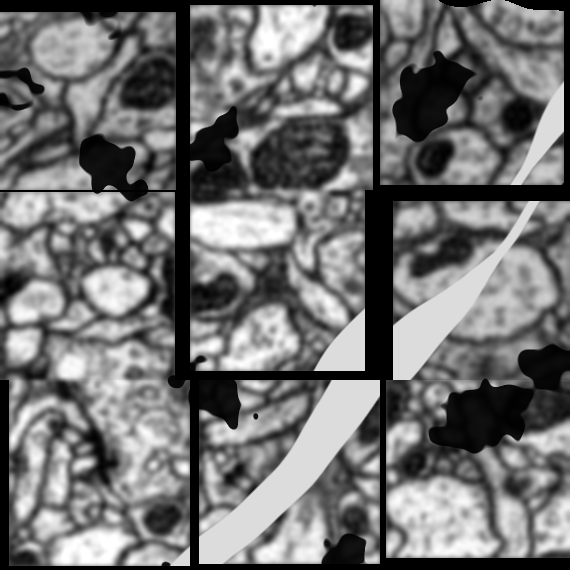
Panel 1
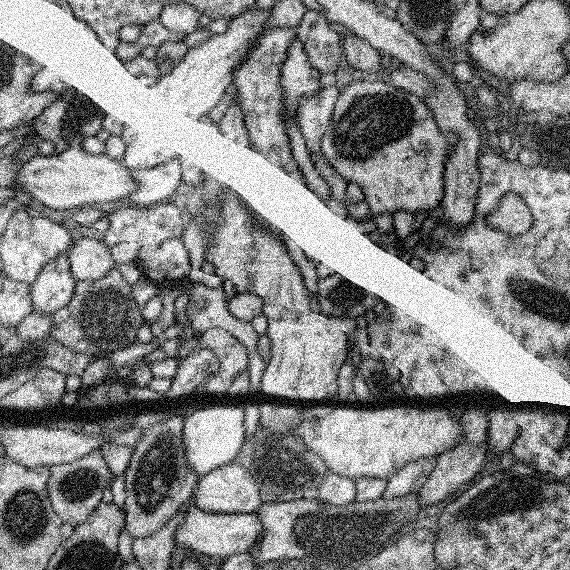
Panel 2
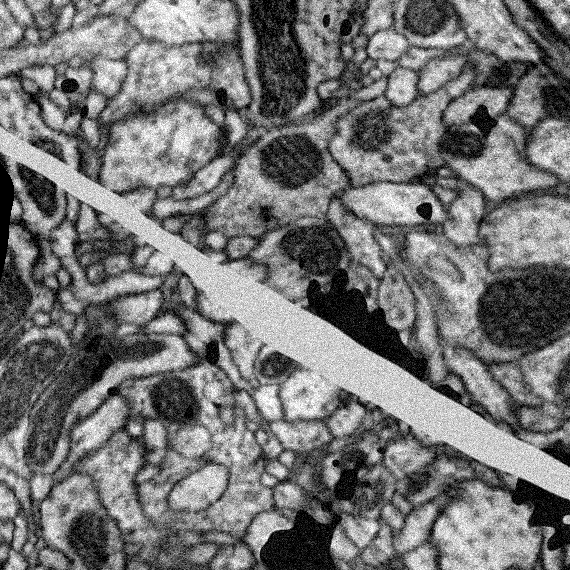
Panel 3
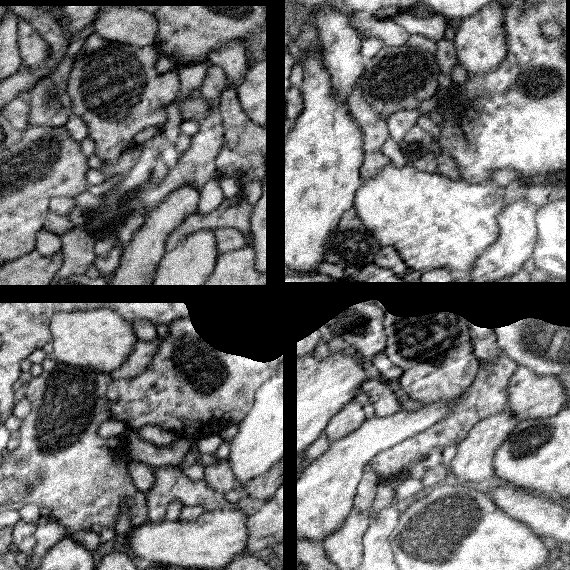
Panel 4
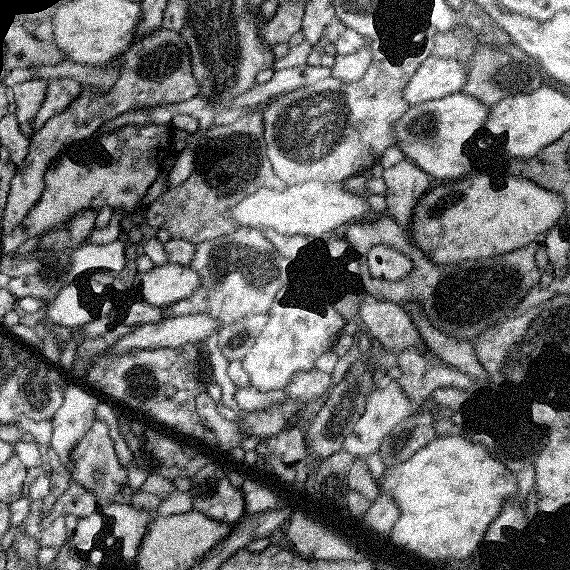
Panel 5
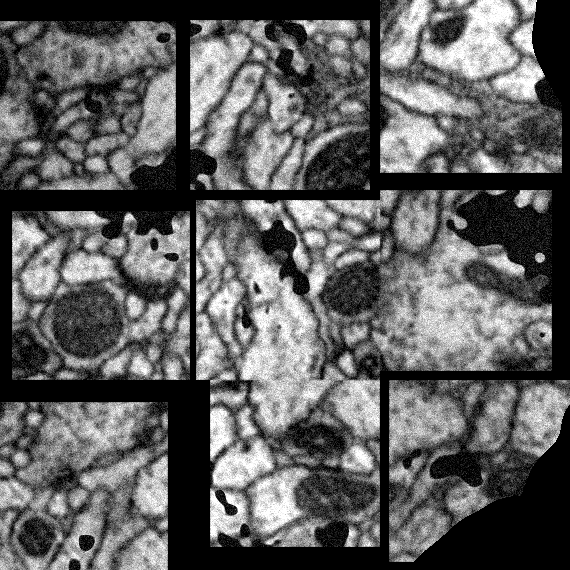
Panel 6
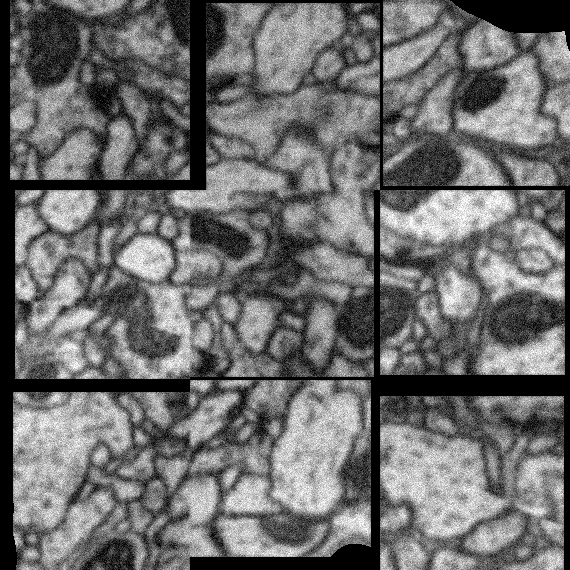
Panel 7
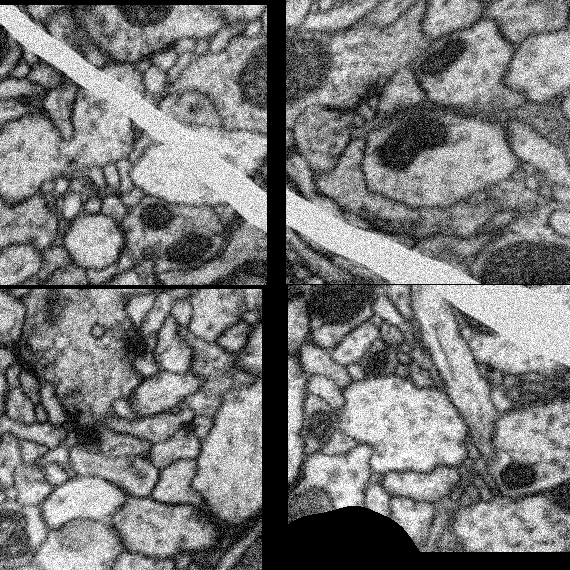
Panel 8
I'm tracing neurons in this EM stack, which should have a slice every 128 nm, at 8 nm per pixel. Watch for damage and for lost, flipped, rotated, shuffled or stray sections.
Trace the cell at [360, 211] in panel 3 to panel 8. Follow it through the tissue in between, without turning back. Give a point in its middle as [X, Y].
[173, 174]

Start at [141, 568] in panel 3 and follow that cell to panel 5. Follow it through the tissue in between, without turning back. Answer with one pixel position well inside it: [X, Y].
[140, 498]

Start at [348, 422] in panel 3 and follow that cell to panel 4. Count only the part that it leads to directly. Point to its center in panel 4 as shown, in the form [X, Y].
[294, 105]

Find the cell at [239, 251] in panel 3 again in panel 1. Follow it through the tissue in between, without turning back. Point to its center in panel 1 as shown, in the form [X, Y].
[133, 257]

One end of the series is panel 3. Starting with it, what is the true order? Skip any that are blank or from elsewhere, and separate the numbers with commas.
3, 5, 1, 8, 7, 4, 6, 2

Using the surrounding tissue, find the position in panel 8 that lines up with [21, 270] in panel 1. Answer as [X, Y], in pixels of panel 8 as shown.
[19, 225]

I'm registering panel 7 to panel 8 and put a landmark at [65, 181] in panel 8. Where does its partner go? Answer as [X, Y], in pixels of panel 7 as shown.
[127, 201]

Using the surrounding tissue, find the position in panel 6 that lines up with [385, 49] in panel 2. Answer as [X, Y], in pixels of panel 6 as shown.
[346, 91]

